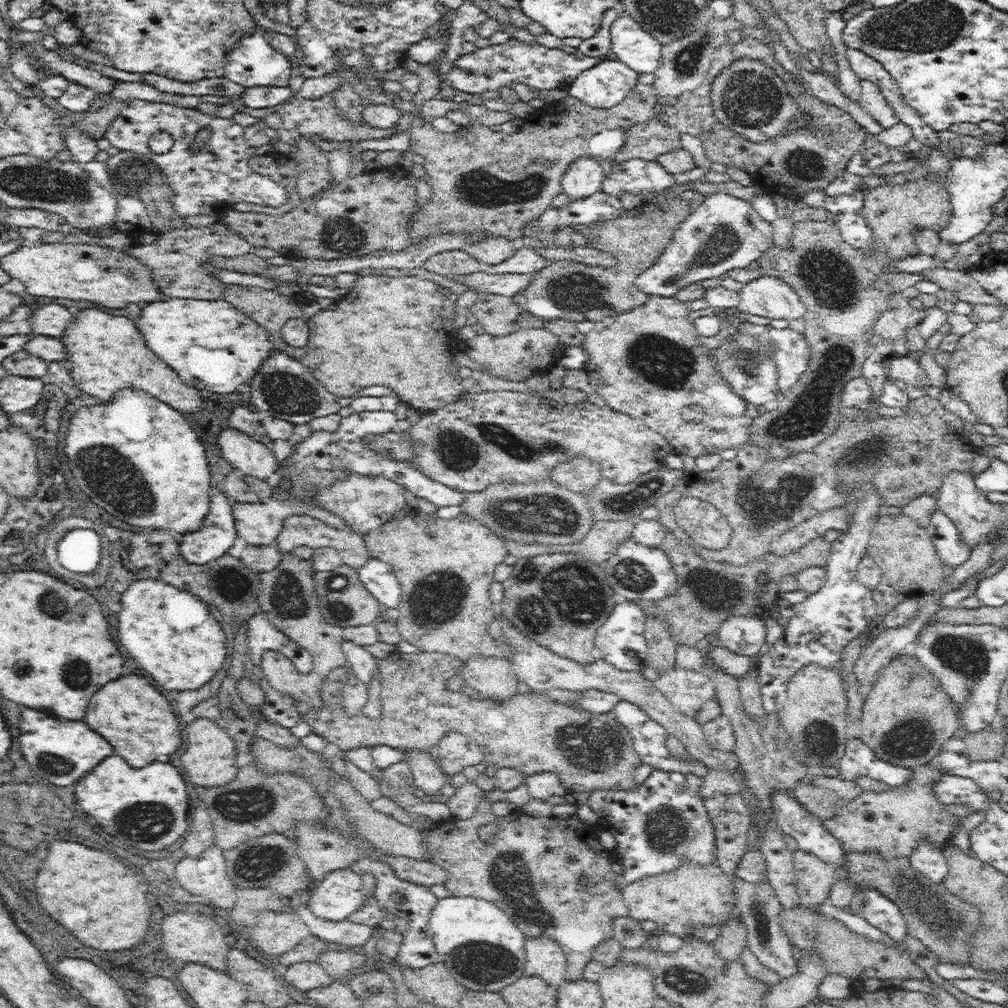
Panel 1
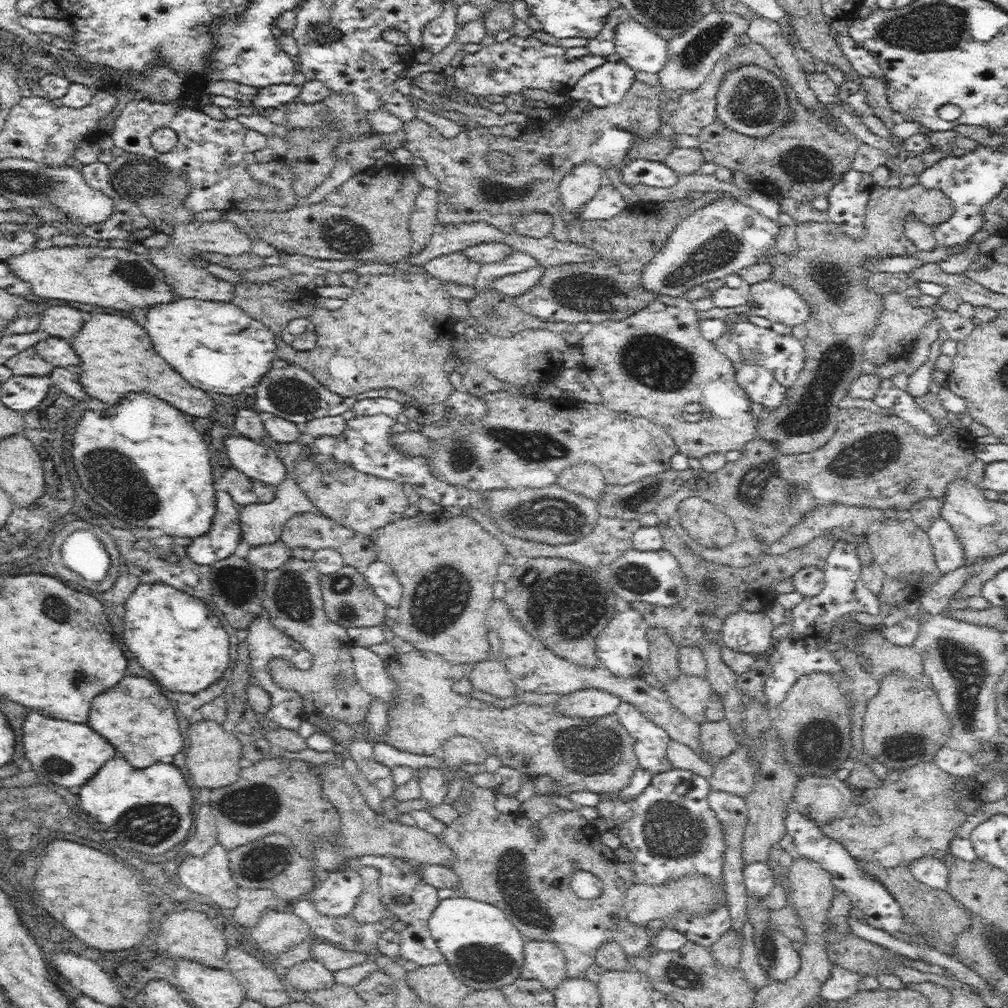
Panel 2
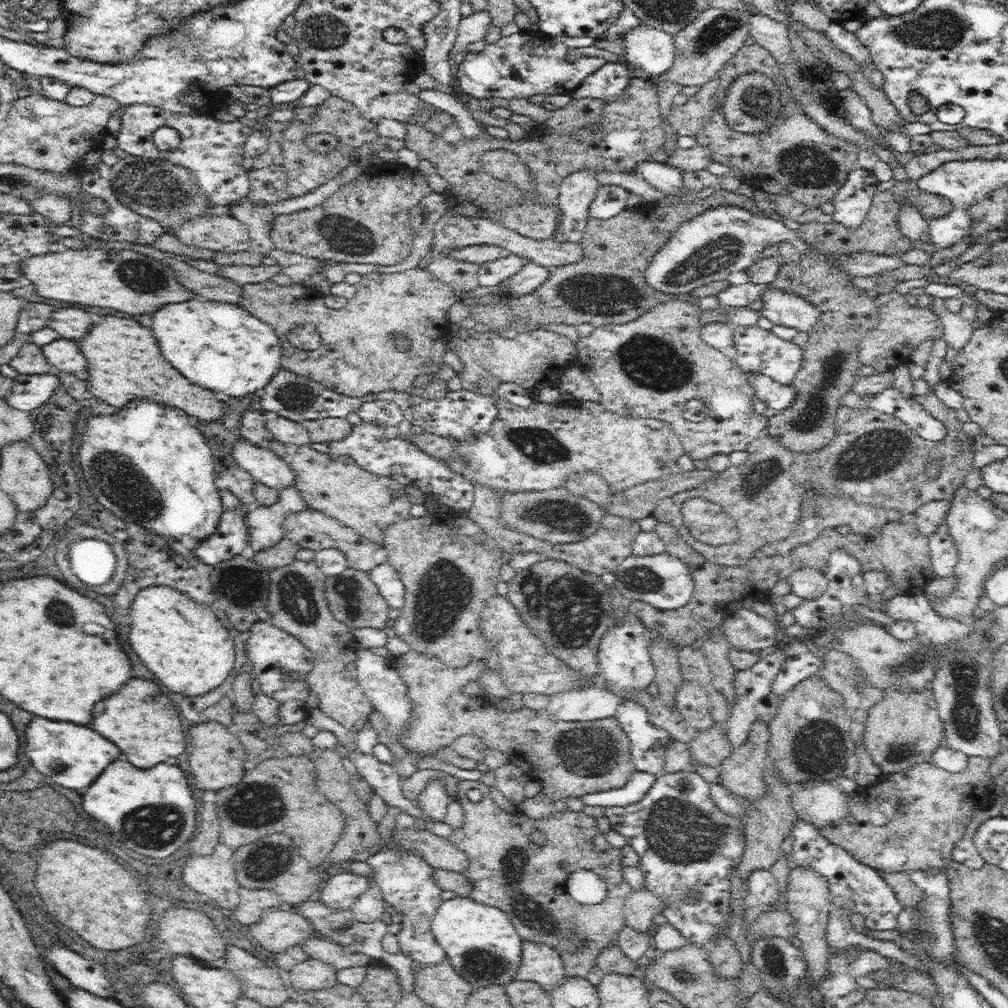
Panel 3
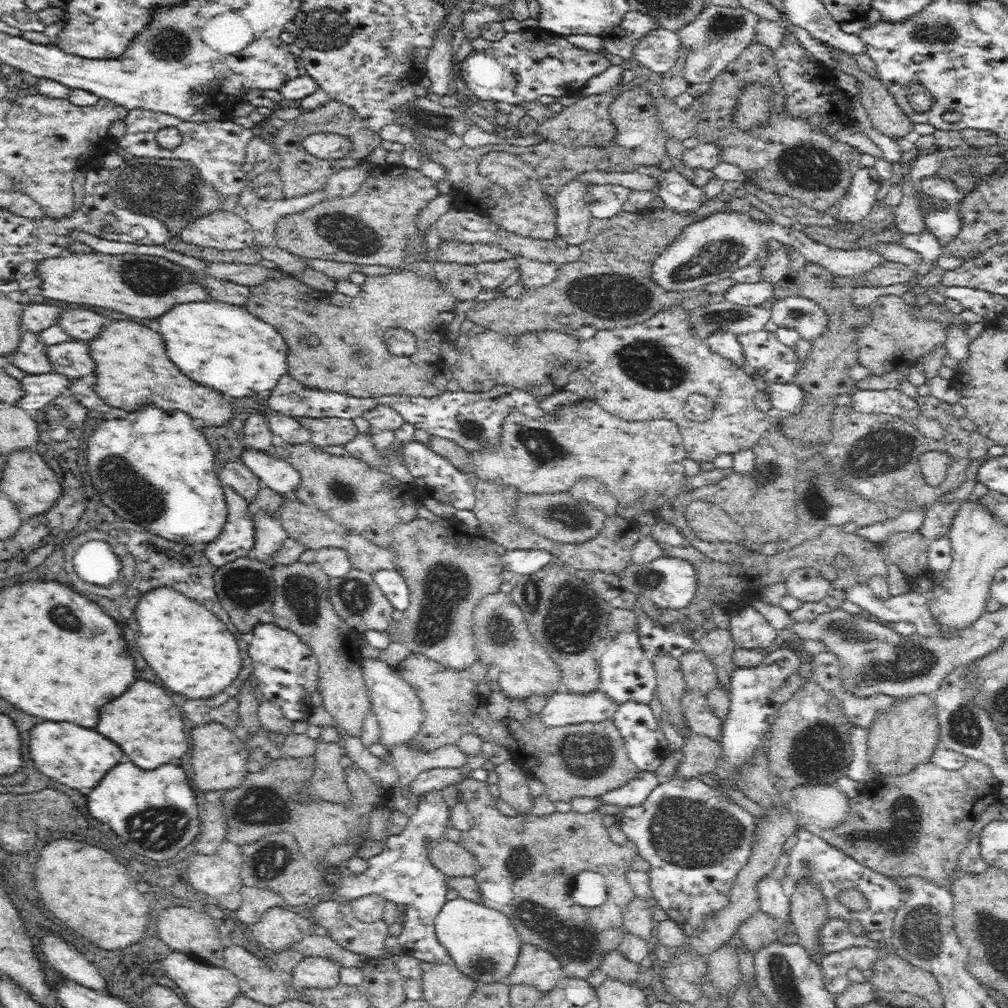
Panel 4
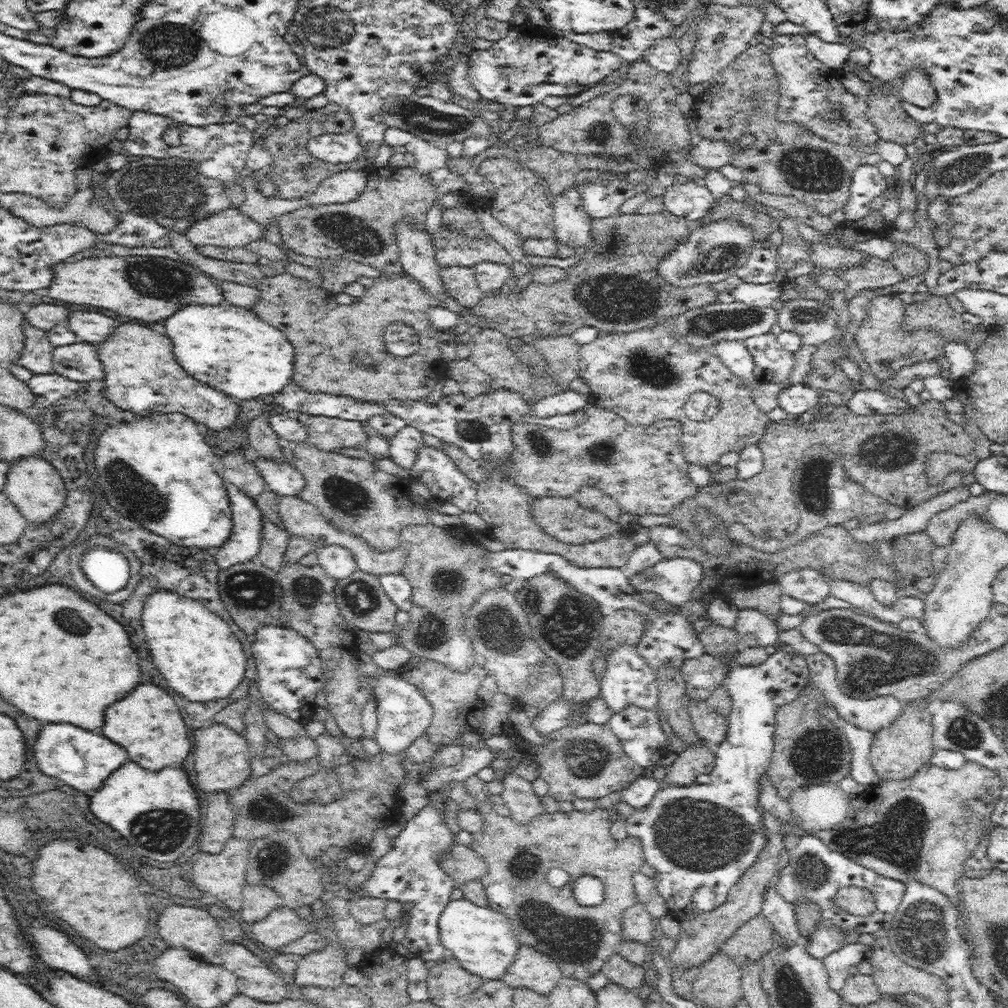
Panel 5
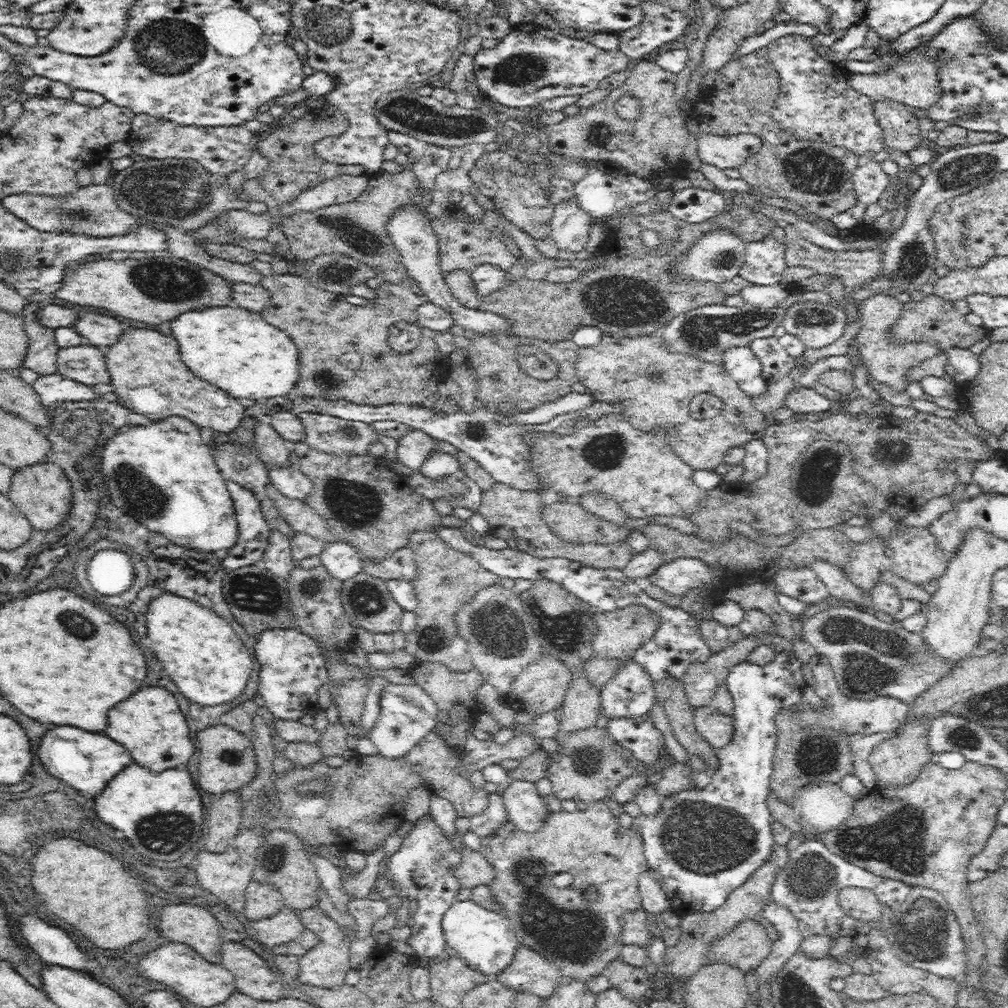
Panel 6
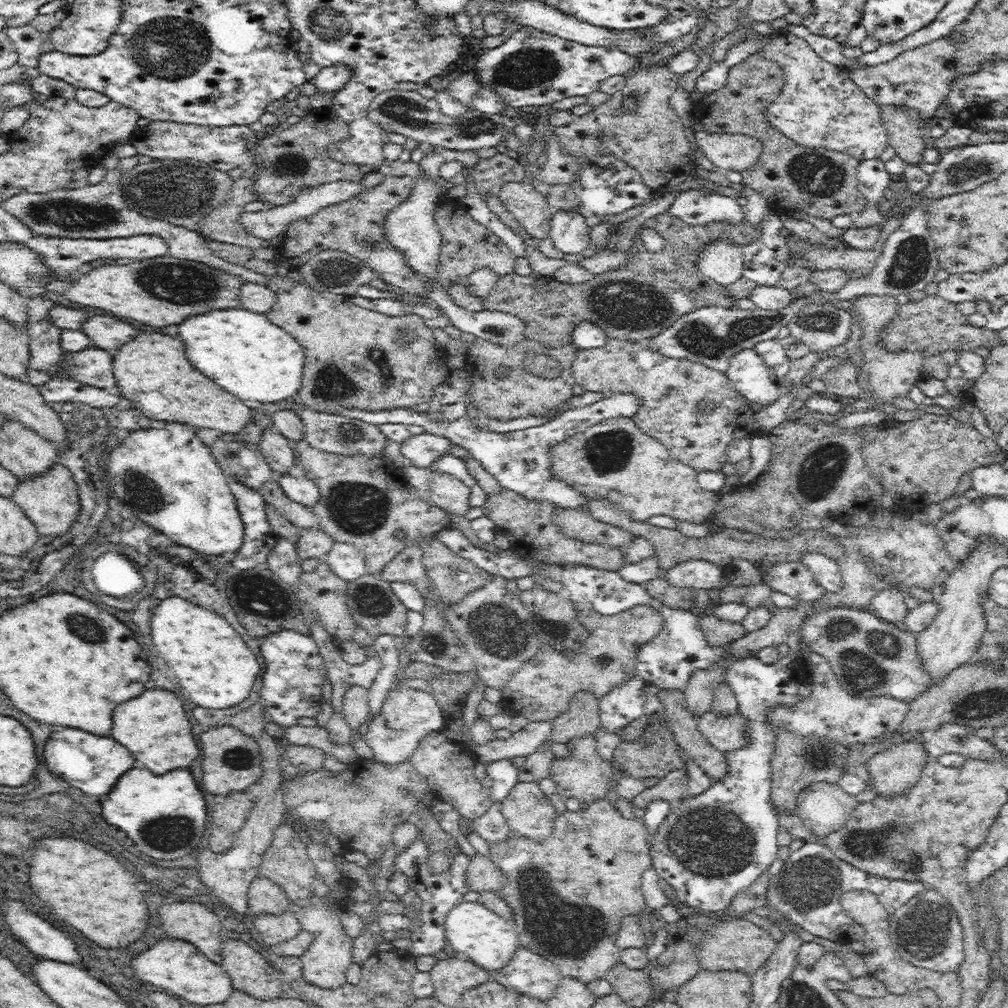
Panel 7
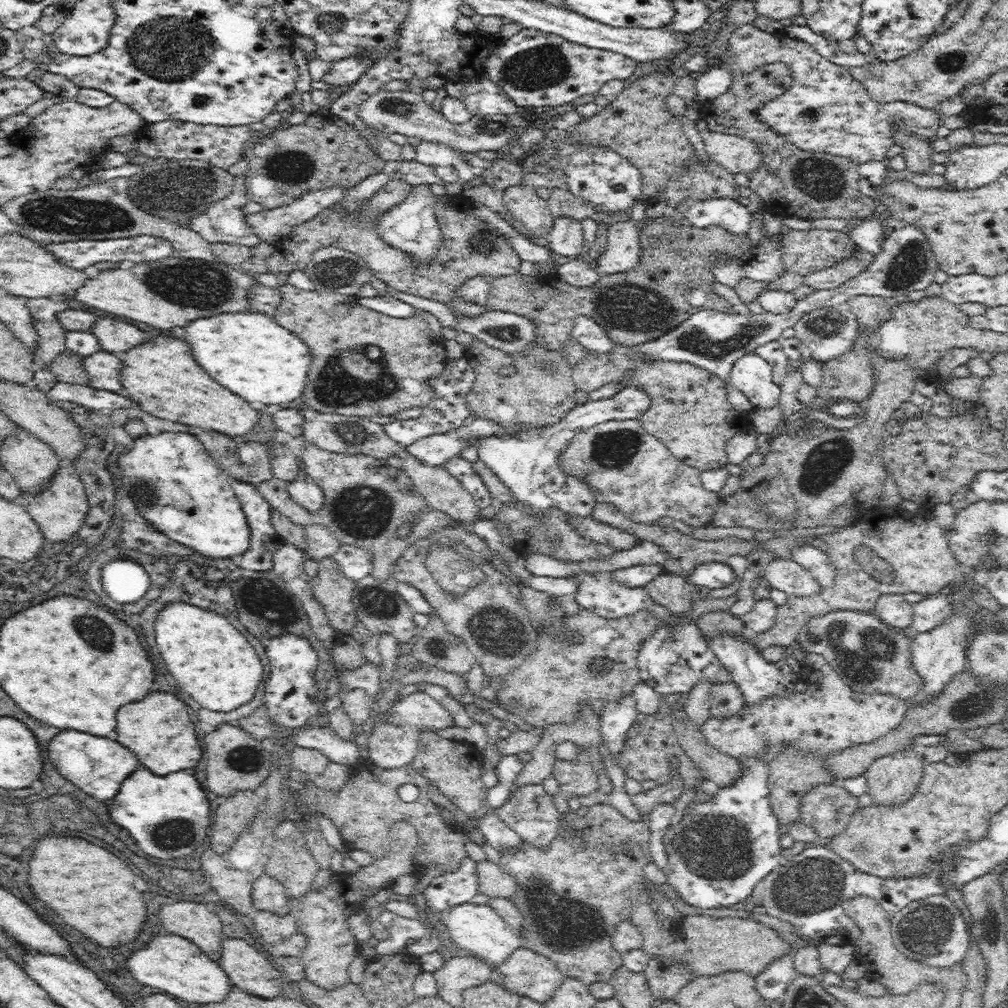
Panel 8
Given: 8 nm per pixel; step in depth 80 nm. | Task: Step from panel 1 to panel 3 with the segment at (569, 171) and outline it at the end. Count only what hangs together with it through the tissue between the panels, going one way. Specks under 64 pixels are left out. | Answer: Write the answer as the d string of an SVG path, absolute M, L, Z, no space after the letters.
M582 168L582 170L574 170L562 179L559 186L559 197L557 198L557 204L560 210L560 228L564 231L564 236L568 238L568 241L581 243L581 239L584 233L584 226L588 215L588 206L596 198L597 192L603 185L599 181L599 171L593 168Z

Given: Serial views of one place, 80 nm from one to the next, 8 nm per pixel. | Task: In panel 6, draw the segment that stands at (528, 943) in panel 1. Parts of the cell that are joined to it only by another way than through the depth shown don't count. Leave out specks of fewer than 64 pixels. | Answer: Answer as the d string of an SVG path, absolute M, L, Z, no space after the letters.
M519 945L512 962L496 977L504 986L518 992L528 990L548 998L562 979L554 961L530 947Z

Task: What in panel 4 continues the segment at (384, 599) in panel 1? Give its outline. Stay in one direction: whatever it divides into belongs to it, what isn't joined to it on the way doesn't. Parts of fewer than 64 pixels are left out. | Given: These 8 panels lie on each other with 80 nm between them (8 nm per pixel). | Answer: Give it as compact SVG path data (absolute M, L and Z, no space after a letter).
M380 568L371 571L371 577L396 610L405 611L409 605L408 586L395 568Z

